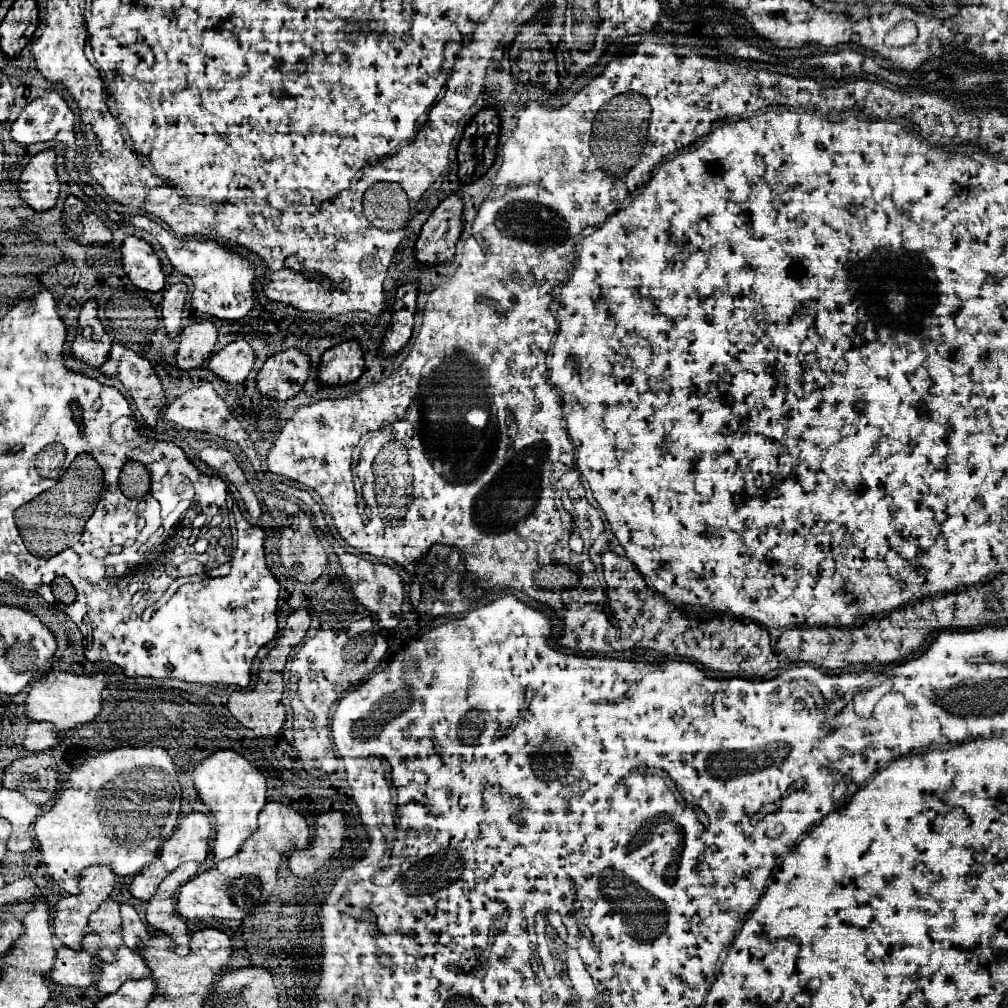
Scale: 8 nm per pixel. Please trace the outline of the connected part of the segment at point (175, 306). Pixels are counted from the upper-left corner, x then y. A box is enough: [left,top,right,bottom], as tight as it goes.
[162,283,188,339]

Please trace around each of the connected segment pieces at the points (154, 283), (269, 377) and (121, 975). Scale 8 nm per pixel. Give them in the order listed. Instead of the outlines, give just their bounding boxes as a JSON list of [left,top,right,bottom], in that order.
[[122,237,166,291],[256,351,310,401],[96,945,150,995]]

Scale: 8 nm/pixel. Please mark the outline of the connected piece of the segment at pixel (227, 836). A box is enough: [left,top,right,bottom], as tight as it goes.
[194,749,266,859]

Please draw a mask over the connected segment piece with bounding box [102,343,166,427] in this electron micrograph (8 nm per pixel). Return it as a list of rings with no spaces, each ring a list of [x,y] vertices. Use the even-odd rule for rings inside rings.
[[[114,343],[108,361],[102,365],[102,373],[112,375],[112,377],[118,377],[124,383],[124,387],[130,391],[130,395],[132,395],[132,399],[134,399],[134,403],[136,403],[136,407],[138,407],[144,423],[148,427],[156,427],[156,421],[158,421],[160,413],[166,407],[166,393],[164,393],[162,381],[156,375],[152,363],[148,359],[140,357],[138,353],[134,353],[132,349],[128,349],[128,347],[120,345],[120,343]]]

